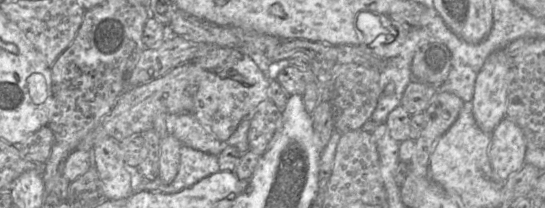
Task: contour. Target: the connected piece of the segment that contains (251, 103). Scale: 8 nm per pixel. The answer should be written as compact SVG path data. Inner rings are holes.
M215 47L208 54L193 61L202 71L195 104L191 114L221 143L225 144L240 122L245 119L264 100L267 100L268 77L246 54L227 47Z

